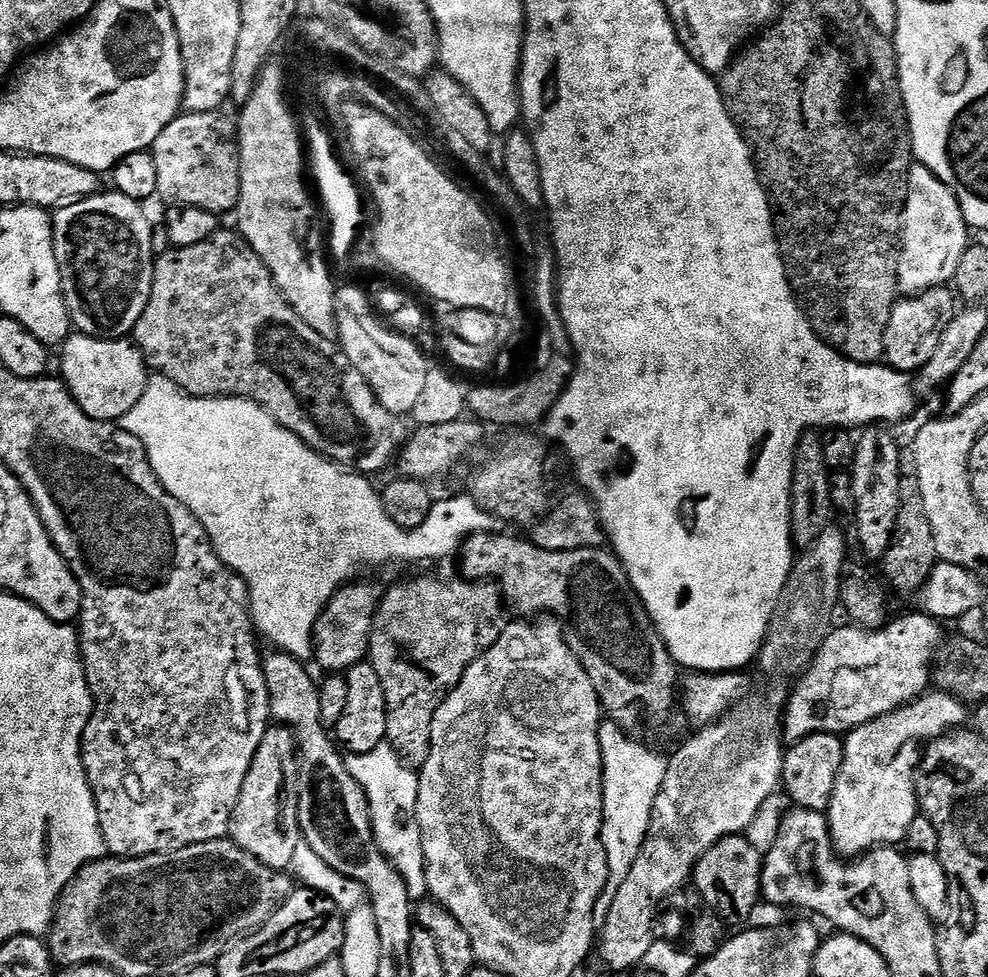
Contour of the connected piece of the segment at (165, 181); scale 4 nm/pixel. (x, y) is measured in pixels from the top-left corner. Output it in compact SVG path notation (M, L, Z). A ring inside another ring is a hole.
M184 112L158 134L151 146L154 167L158 170L158 190L156 196L165 200L165 205L198 206L202 210L210 210L217 214L231 213L240 201L240 142L238 128L226 117L215 112Z

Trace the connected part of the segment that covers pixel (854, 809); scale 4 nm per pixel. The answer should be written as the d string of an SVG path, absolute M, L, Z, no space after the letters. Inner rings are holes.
M929 691L897 712L853 728L843 737L842 770L826 813L833 849L841 857L859 858L874 848L904 844L906 830L918 815L916 773L922 749L949 730L959 729L970 716L955 695L944 692Z

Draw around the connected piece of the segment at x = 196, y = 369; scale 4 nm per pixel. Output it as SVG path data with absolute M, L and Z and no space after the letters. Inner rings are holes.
M218 230L206 242L198 242L198 246L171 247L168 252L155 257L152 265L150 298L146 302L146 310L142 314L142 318L138 318L134 333L134 343L144 356L145 364L155 375L170 378L170 382L177 384L181 392L189 396L205 398L237 396L240 400L254 402L258 407L264 408L271 414L286 430L290 430L298 438L302 438L302 442L306 442L306 446L310 446L315 452L325 456L327 460L341 466L351 466L360 474L382 471L391 460L393 463L397 459L400 449L404 447L405 421L401 417L395 416L390 410L386 410L386 406L382 406L382 402L378 402L378 398L374 394L374 390L370 390L366 378L362 378L362 374L358 374L358 370L354 370L354 366L350 366L350 358L346 358L346 354L340 351L333 341L322 338L322 334L317 334L315 330L310 330L310 326L306 326L306 322L302 322L302 318L298 318L298 314L294 314L294 310L278 290L270 270L266 270L262 258L258 258L258 254L252 252L243 236L235 231L232 232Z

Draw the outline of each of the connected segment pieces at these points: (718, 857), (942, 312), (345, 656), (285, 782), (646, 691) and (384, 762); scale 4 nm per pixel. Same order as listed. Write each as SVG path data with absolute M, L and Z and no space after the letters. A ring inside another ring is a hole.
M744 834L722 838L714 846L710 846L710 850L706 850L706 854L702 854L702 858L697 862L695 870L692 871L691 883L696 884L697 894L704 899L703 907L707 911L713 912L719 920L724 921L725 925L728 926L732 926L732 924L740 924L736 926L747 925L749 923L747 920L755 914L756 907L762 904L760 875L762 874L764 857L761 849L756 849L747 840L748 838Z
M948 286L931 288L928 292L921 292L919 296L897 299L884 335L887 367L894 368L897 372L919 373L934 356L934 350L938 350L938 342L946 326L950 326L956 316L958 305L955 299L957 297L953 289Z
M353 582L344 585L334 594L334 598L318 618L316 629L312 631L314 660L317 660L328 674L344 674L354 665L361 663L368 654L368 639L372 633L372 623L376 608L380 605L381 589L372 584Z
M270 726L258 746L258 754L254 754L254 762L246 774L246 782L242 782L242 794L238 794L238 806L234 806L234 814L230 822L228 836L246 854L258 858L271 868L288 870L292 867L294 850L302 842L300 823L298 822L298 749L296 736L291 728Z
M479 532L468 537L462 545L462 557L464 556L463 579L468 582L488 582L492 581L498 585L498 591L506 601L507 607L513 613L517 612L520 618L540 618L545 614L551 614L559 620L561 628L564 630L564 640L570 646L570 650L582 662L582 670L590 674L590 682L594 682L594 690L600 699L601 709L606 713L607 719L611 723L617 724L624 732L633 738L643 737L643 732L647 728L656 728L672 712L672 707L678 704L678 685L682 680L682 672L678 667L675 658L668 652L668 647L664 644L664 639L660 636L660 631L653 626L652 619L648 616L648 611L644 609L643 602L638 598L638 594L632 589L632 583L628 581L628 576L624 573L624 565L616 559L611 551L604 548L587 548L586 550L542 550L532 544L531 539L519 540L516 536L496 536L492 532Z
M387 742L370 750L370 754L349 755L347 761L350 774L366 794L368 809L374 813L374 831L379 843L384 846L396 844L394 863L400 871L400 877L406 882L408 892L414 898L427 897L428 883L422 850L422 834L416 817L416 803L420 789L419 775L400 761L398 754Z

